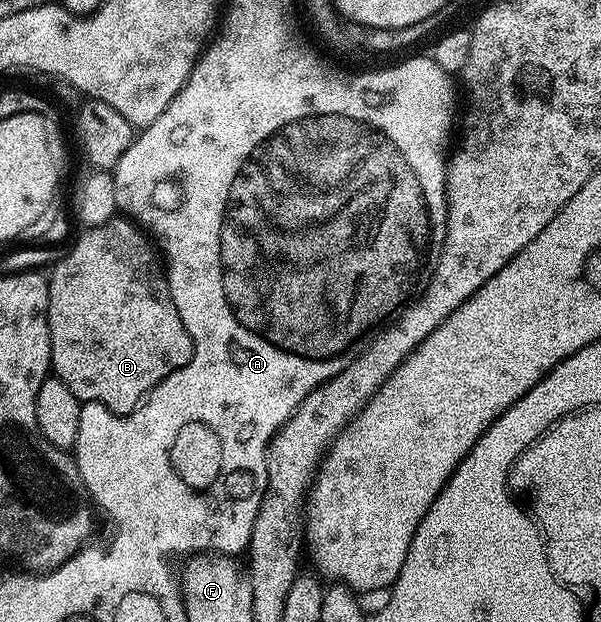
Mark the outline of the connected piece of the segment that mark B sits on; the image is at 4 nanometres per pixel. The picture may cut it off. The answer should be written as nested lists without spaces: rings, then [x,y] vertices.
[[[114,219],[103,223],[94,229],[85,229],[82,237],[73,245],[70,253],[66,252],[48,274],[49,279],[49,334],[51,335],[51,369],[59,380],[71,387],[73,394],[82,403],[94,401],[110,409],[112,413],[122,415],[132,413],[138,405],[144,402],[150,391],[167,375],[179,371],[193,357],[193,340],[183,323],[179,319],[177,299],[174,290],[169,288],[169,279],[163,268],[162,258],[155,248],[154,242],[132,220]]]

